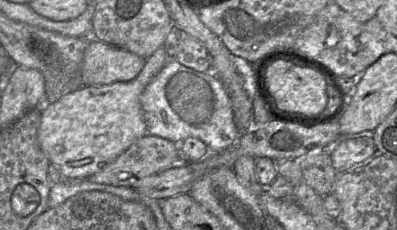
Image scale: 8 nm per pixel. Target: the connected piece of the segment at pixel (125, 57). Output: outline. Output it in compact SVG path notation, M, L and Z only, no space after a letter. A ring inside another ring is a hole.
M90 38L80 66L82 85L129 82L138 76L145 62L132 52Z

